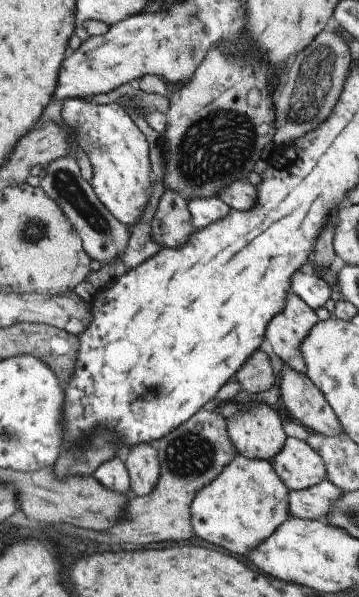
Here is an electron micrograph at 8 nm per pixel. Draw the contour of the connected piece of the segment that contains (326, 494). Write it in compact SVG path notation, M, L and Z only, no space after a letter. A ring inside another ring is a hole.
M327 480L304 490L290 490L288 495L289 515L304 520L319 520L320 517L326 516L343 493L343 490L336 488Z

